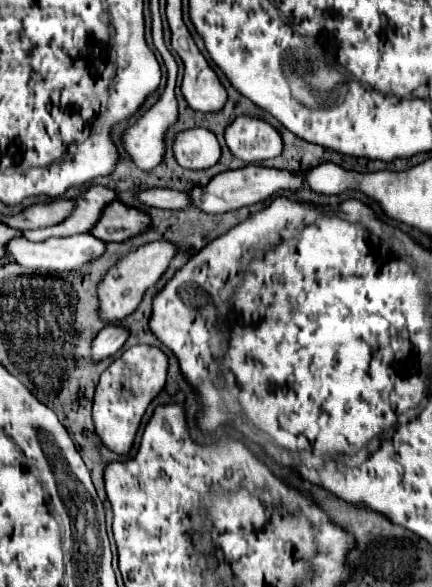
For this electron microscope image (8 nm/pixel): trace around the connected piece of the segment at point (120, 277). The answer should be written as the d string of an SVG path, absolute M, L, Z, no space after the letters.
M148 242L140 248L136 248L134 252L128 252L122 260L116 262L116 266L108 268L104 280L96 288L98 318L104 324L118 326L126 316L130 316L138 308L144 292L152 284L156 284L160 280L160 276L166 272L174 252L176 252L176 246L170 244L170 242Z

